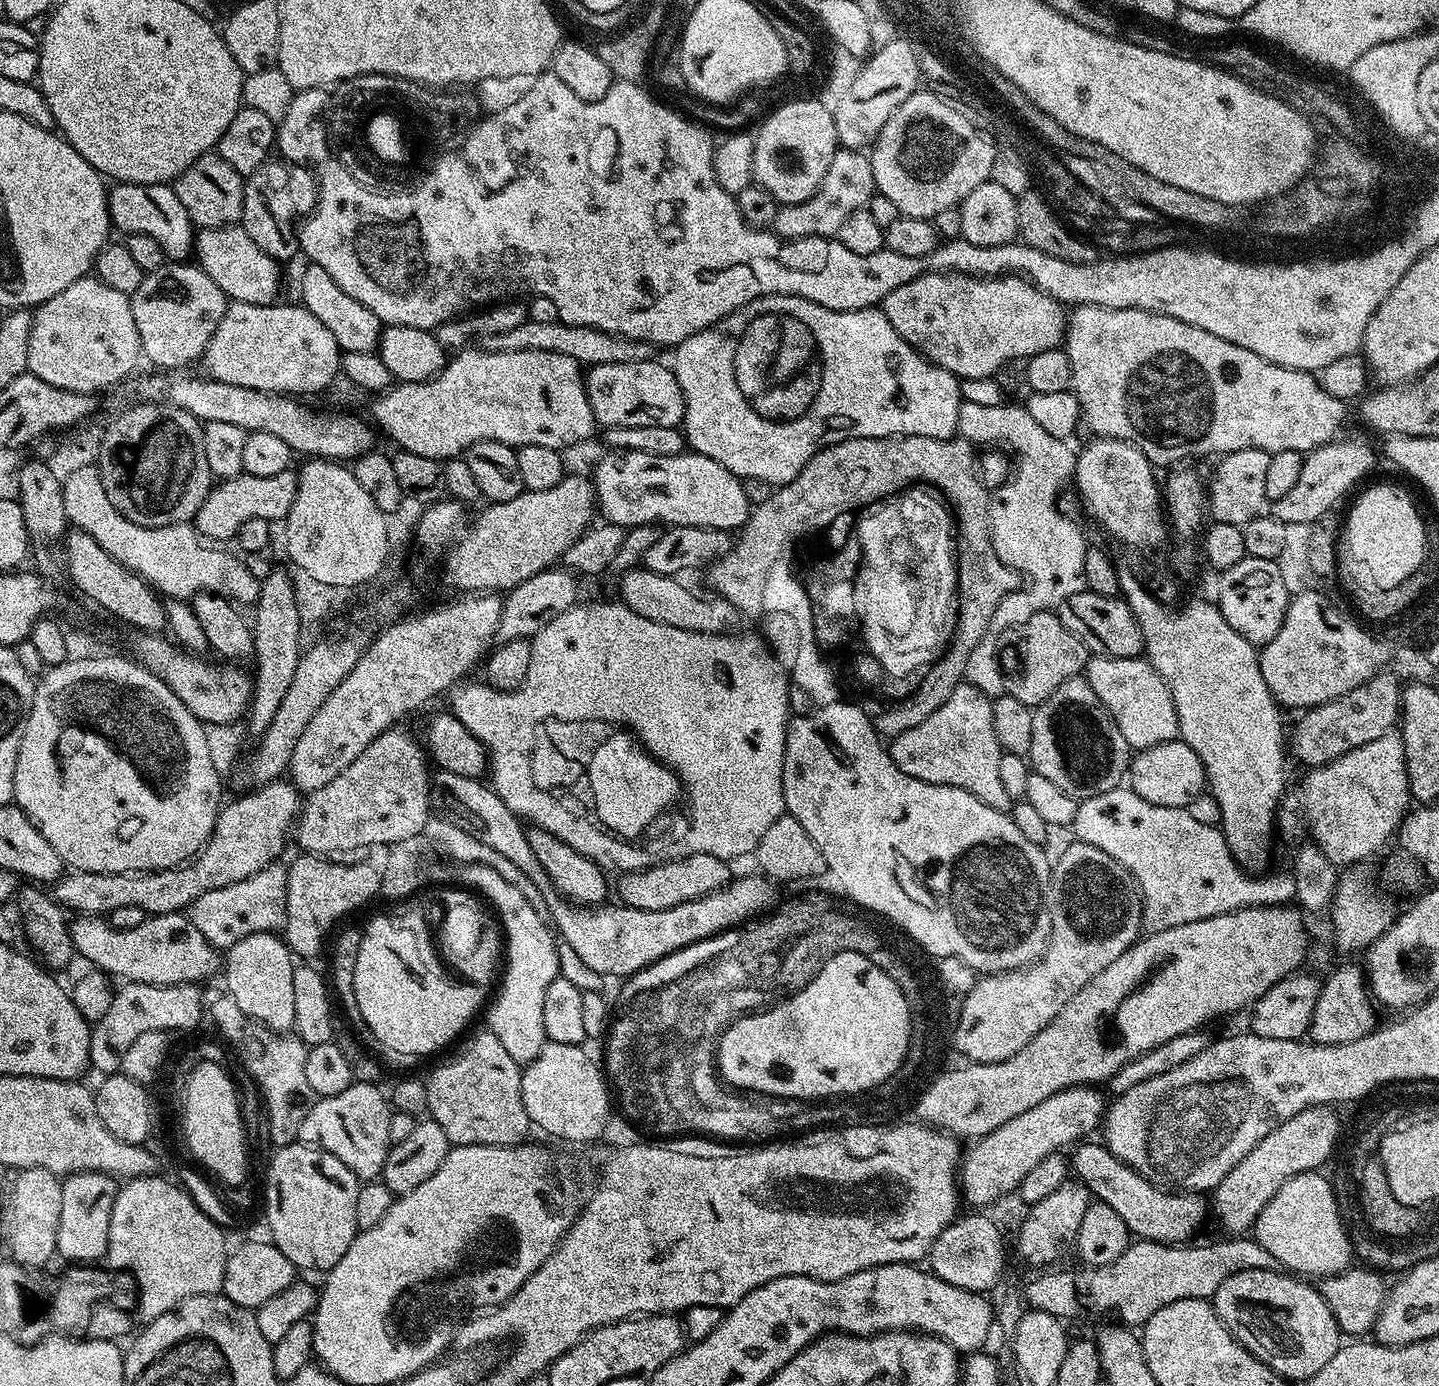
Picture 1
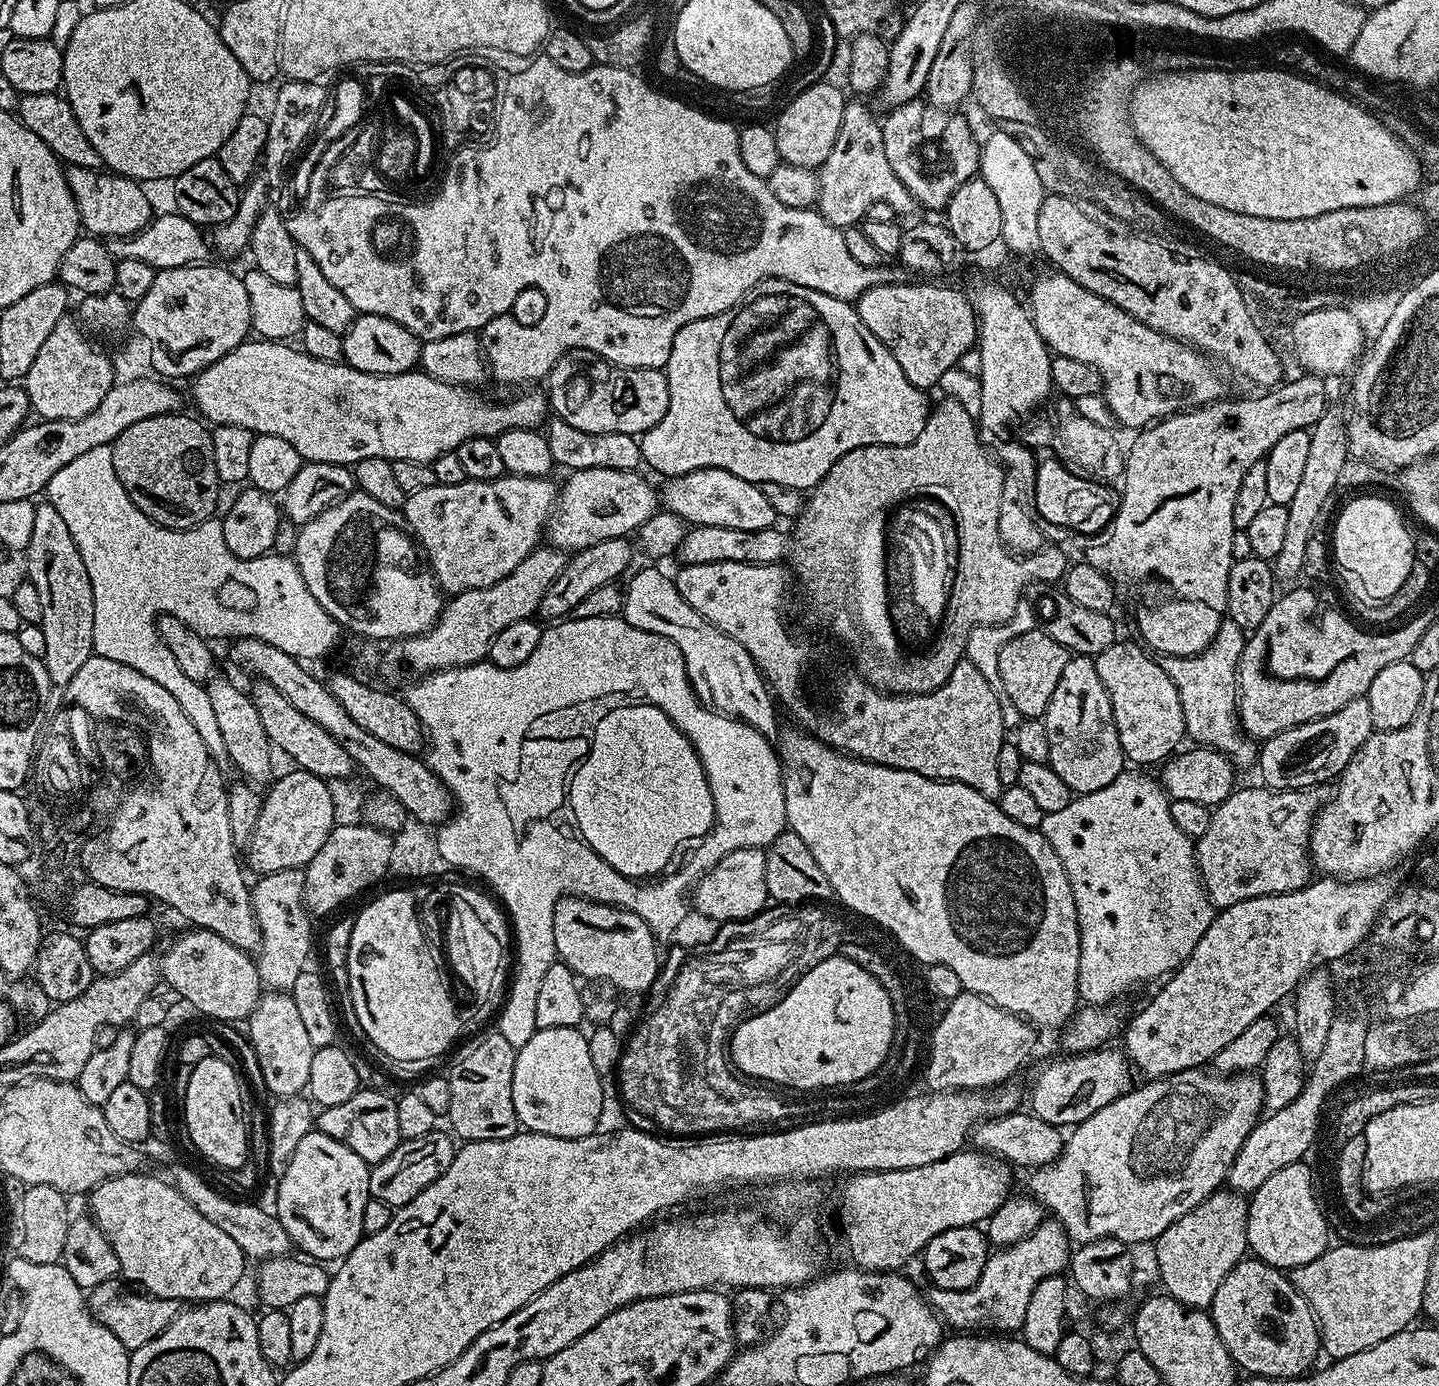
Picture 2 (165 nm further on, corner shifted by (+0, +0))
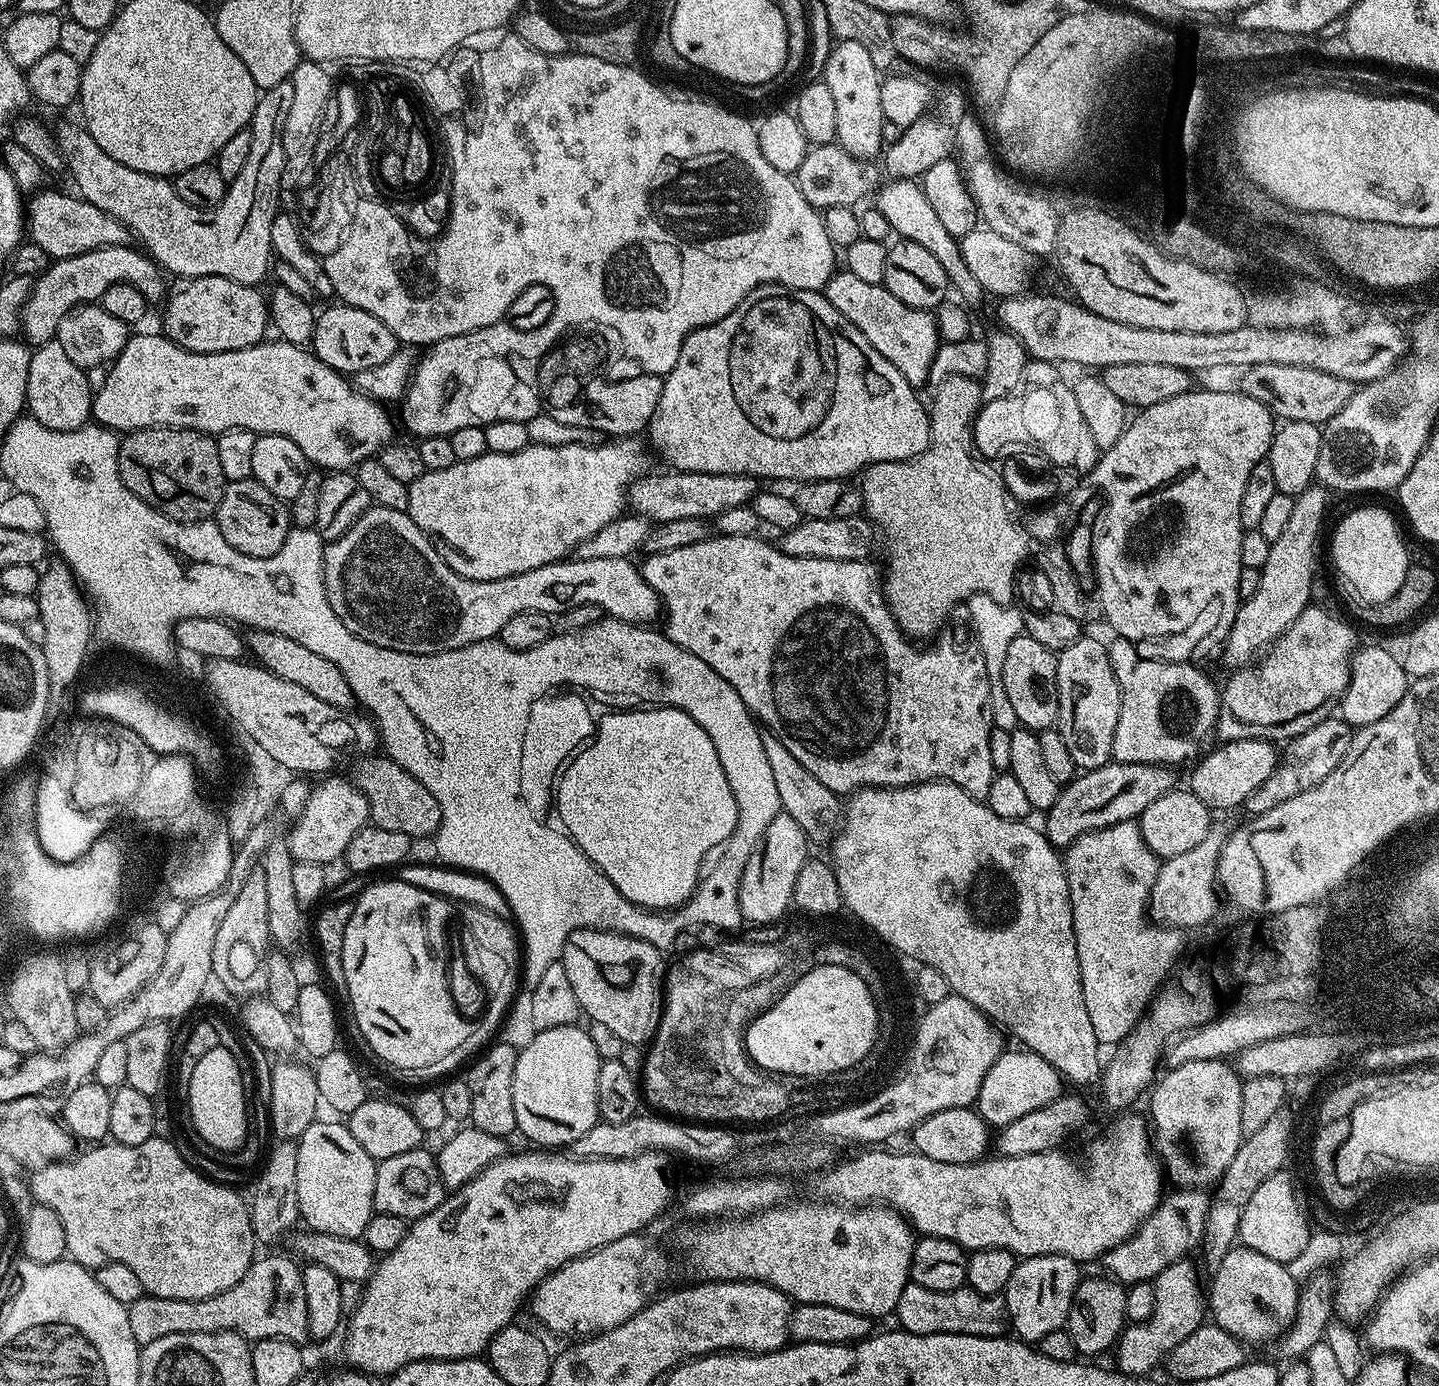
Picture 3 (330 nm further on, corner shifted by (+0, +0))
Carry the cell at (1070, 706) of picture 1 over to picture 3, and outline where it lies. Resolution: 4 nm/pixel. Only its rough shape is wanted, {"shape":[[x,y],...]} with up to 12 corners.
{"shape":[[1108,644],[1059,649],[1058,730],[1077,769],[1112,760],[1120,683]]}

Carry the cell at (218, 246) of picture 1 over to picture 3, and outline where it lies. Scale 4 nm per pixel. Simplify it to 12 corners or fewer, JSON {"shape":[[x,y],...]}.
{"shape":[[37,191],[26,232],[52,260],[129,243],[76,194]]}

